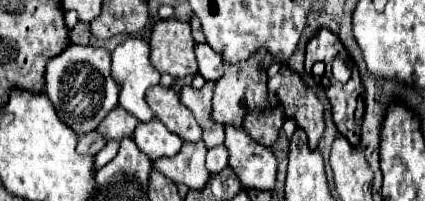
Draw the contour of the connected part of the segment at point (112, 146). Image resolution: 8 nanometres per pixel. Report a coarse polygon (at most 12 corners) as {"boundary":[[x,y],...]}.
{"boundary":[[110,140],[95,155],[97,171],[110,162],[119,149],[119,143]]}

